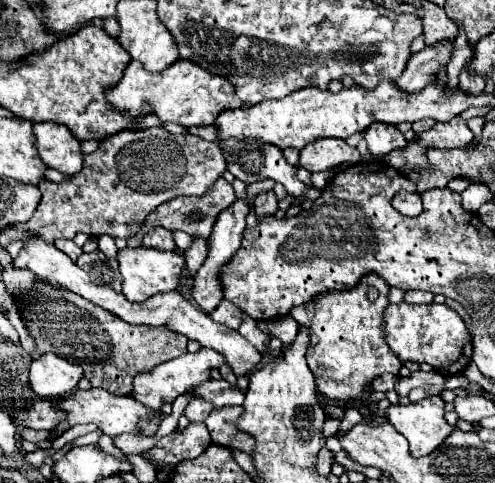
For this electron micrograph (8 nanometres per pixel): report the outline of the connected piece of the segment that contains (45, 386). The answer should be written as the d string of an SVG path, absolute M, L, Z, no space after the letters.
M52 353L40 355L40 359L32 361L30 367L30 387L38 397L68 395L76 389L76 383L80 379L82 379L80 367Z

